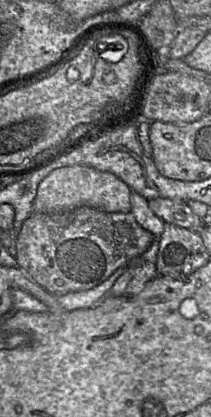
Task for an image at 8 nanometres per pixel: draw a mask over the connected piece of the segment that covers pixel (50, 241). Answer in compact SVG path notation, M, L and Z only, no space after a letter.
M79 206L57 213L32 213L16 237L18 267L54 295L88 290L106 280L116 269L144 253L153 241L150 231L141 227L131 212L106 212L90 206Z

